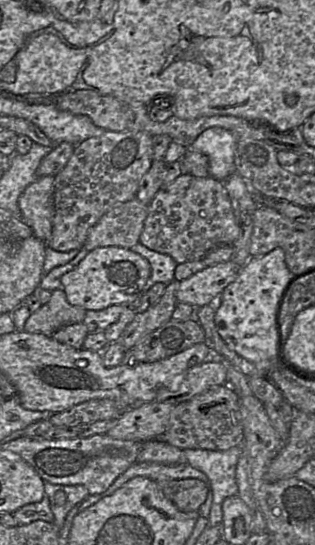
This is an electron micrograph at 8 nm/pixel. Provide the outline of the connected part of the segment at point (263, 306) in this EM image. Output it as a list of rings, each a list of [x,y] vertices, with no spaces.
[[[275,248],[274,250],[270,251],[269,253],[263,256],[251,257],[246,263],[246,265],[241,268],[241,271],[238,277],[235,279],[235,281],[229,284],[222,291],[220,297],[213,304],[215,307],[214,322],[215,322],[215,325],[216,325],[216,328],[220,337],[229,346],[229,348],[234,350],[238,355],[240,355],[241,357],[245,358],[246,360],[250,362],[253,362],[255,364],[260,364],[261,367],[266,369],[266,371],[268,372],[268,379],[269,379],[269,374],[271,373],[272,369],[275,369],[277,367],[281,367],[283,369],[280,355],[279,355],[281,335],[282,335],[282,324],[280,321],[280,312],[281,312],[281,306],[282,306],[285,293],[290,283],[295,277],[296,276],[288,269],[286,265],[284,250],[282,248]]]

